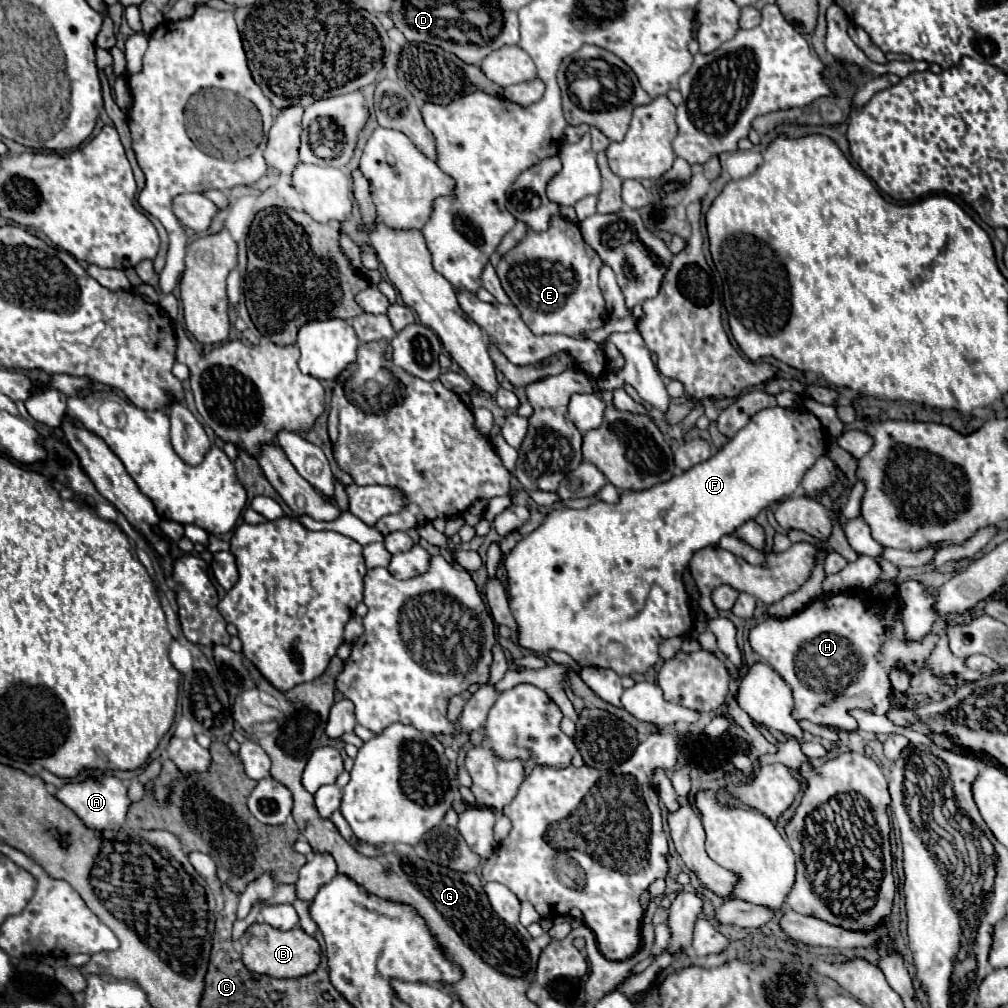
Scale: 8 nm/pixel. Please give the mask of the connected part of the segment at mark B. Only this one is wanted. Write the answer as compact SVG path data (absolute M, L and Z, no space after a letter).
M254 923L240 937L240 943L242 943L242 961L254 973L272 977L300 977L300 975L310 975L320 963L318 941L300 927L294 927L290 931L280 931L266 923Z

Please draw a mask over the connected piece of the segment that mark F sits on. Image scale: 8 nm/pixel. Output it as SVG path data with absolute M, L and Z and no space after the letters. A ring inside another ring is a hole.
M782 407L764 409L714 457L692 467L692 471L674 475L668 483L648 491L624 491L614 505L596 501L586 509L550 511L538 529L506 553L508 603L518 625L518 643L540 657L556 649L568 653L582 667L606 667L618 675L644 675L658 663L658 645L664 639L692 633L688 593L682 579L674 579L674 573L682 575L696 551L716 545L722 535L732 535L770 503L796 493L806 471L826 453L824 439L822 425L812 413ZM580 551L588 551L590 563L578 563L578 557L584 557Z

